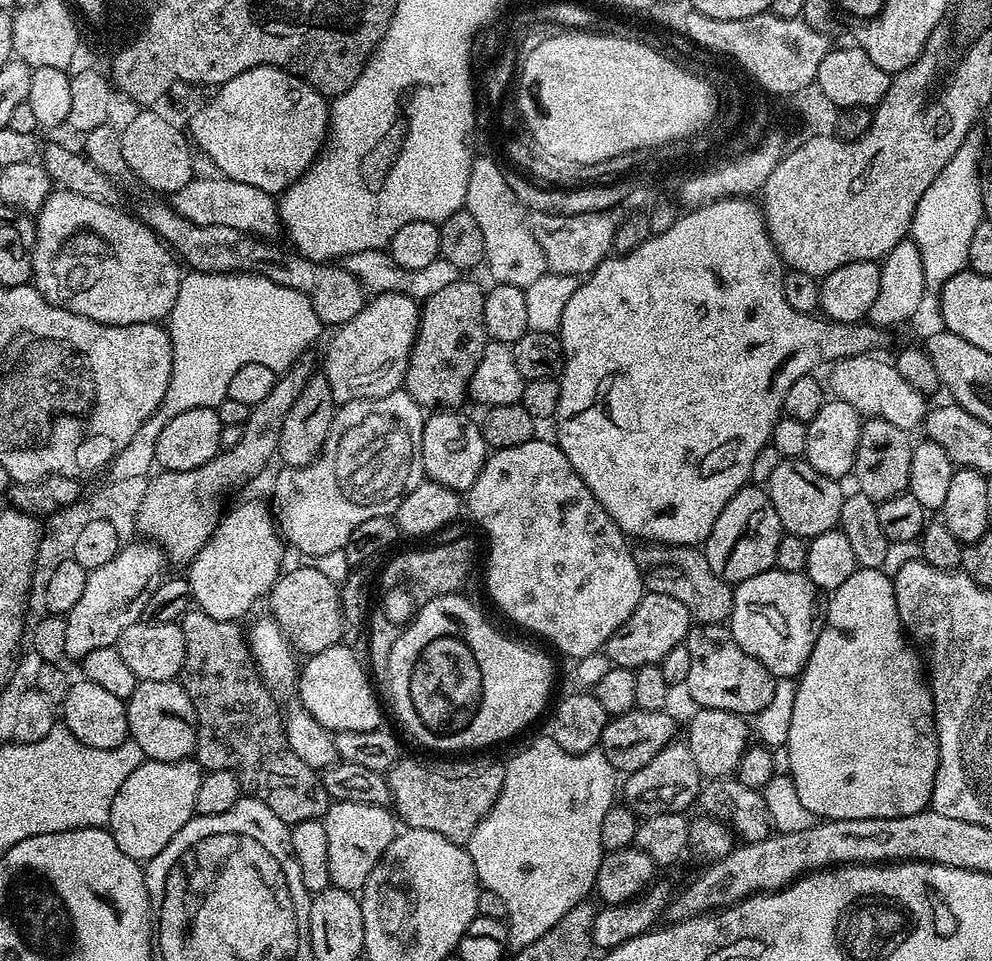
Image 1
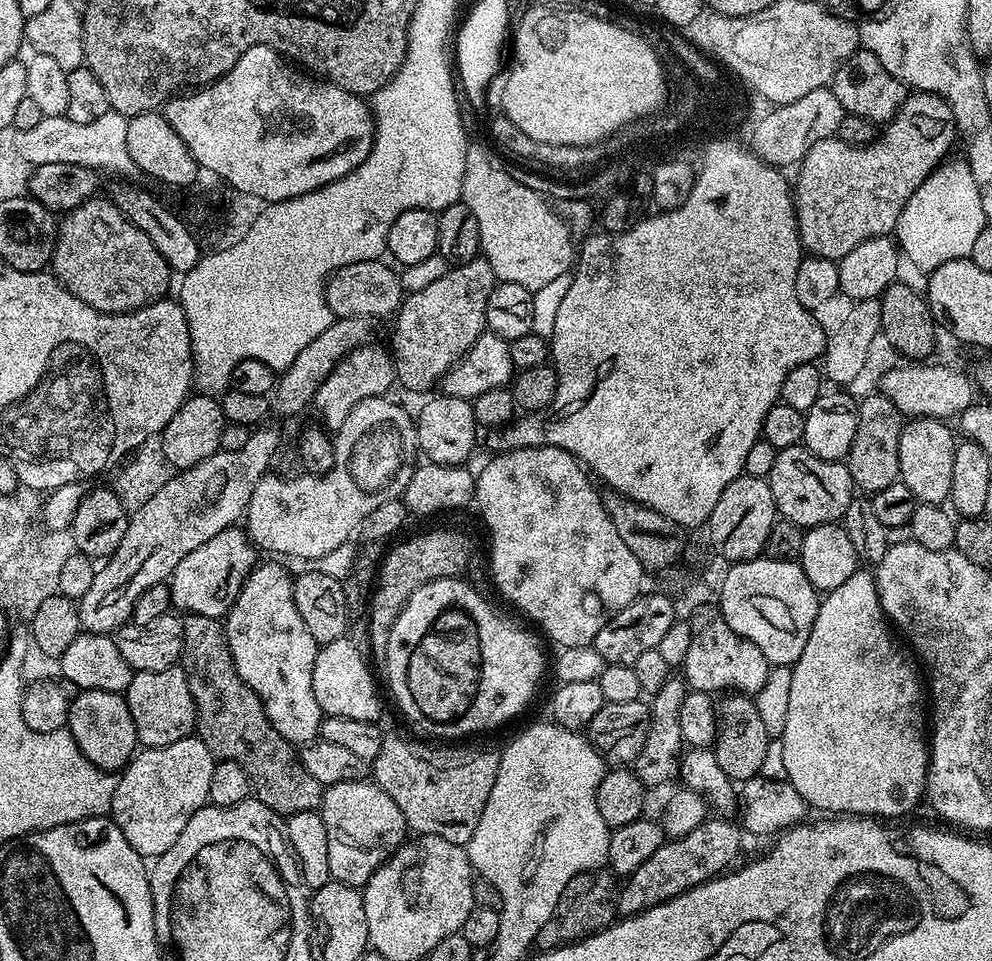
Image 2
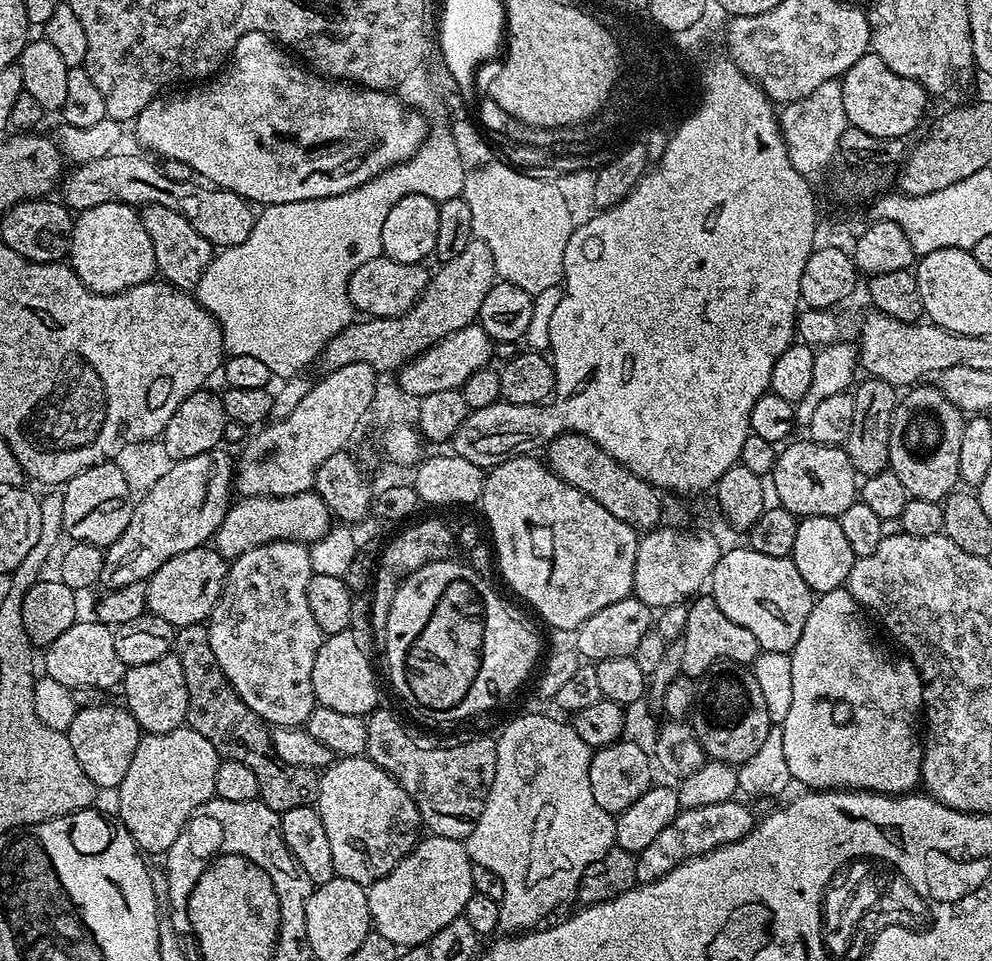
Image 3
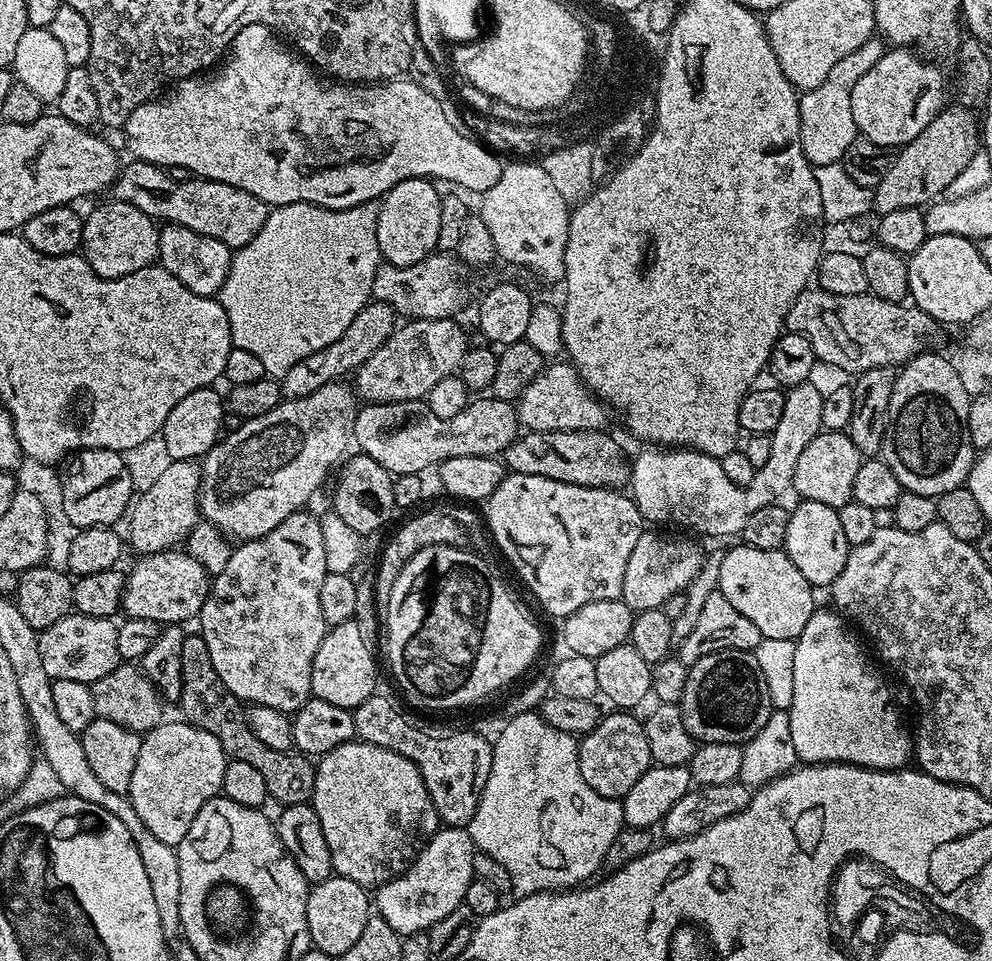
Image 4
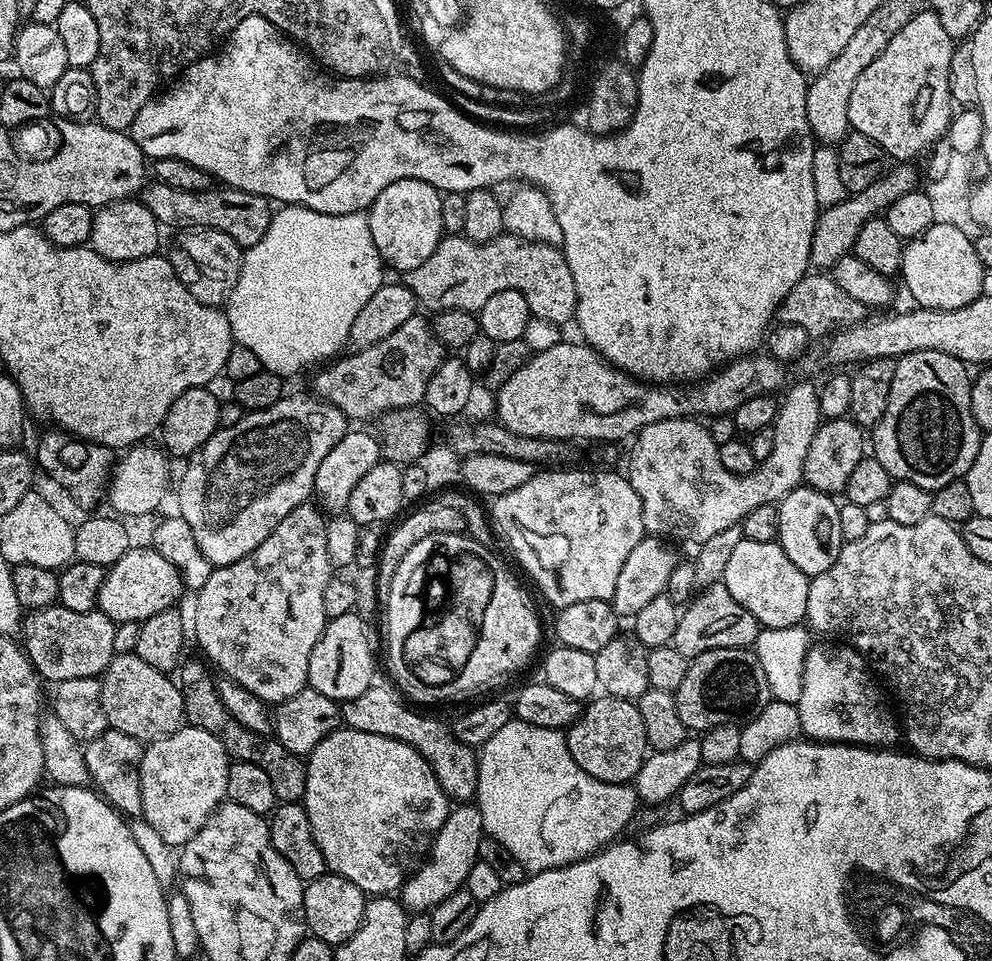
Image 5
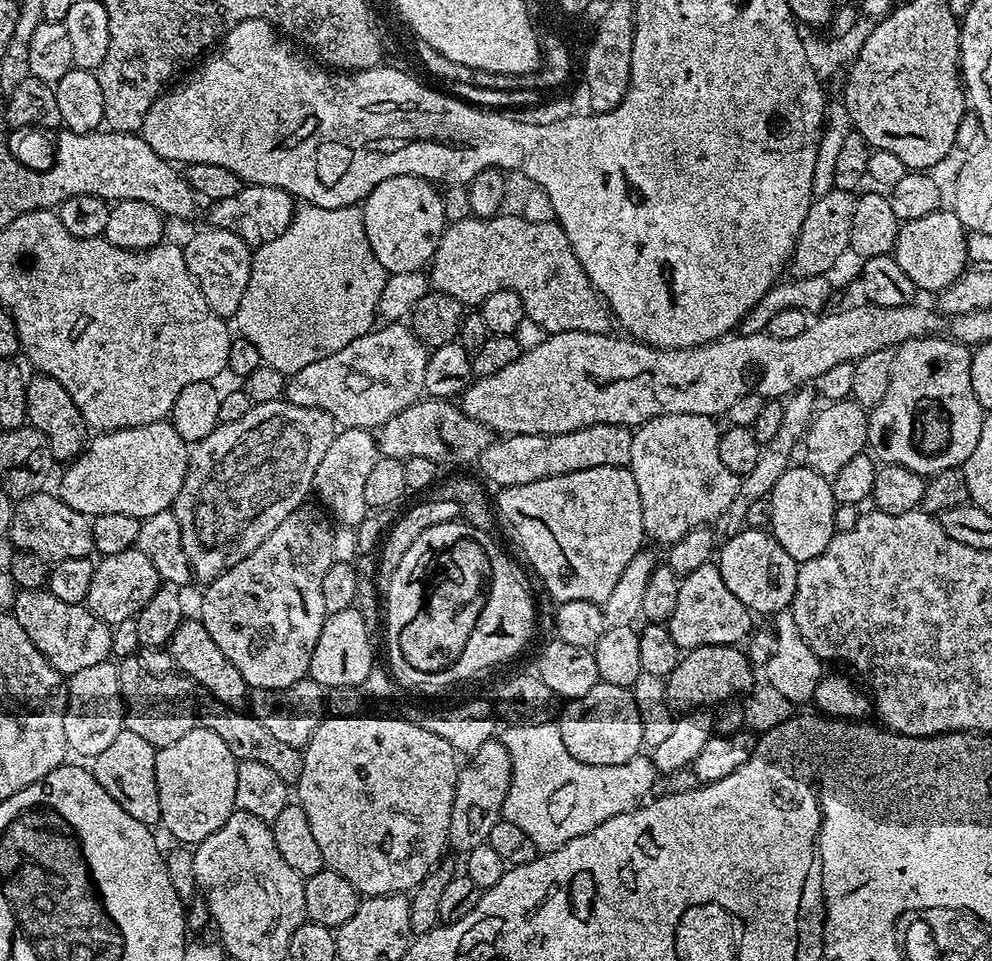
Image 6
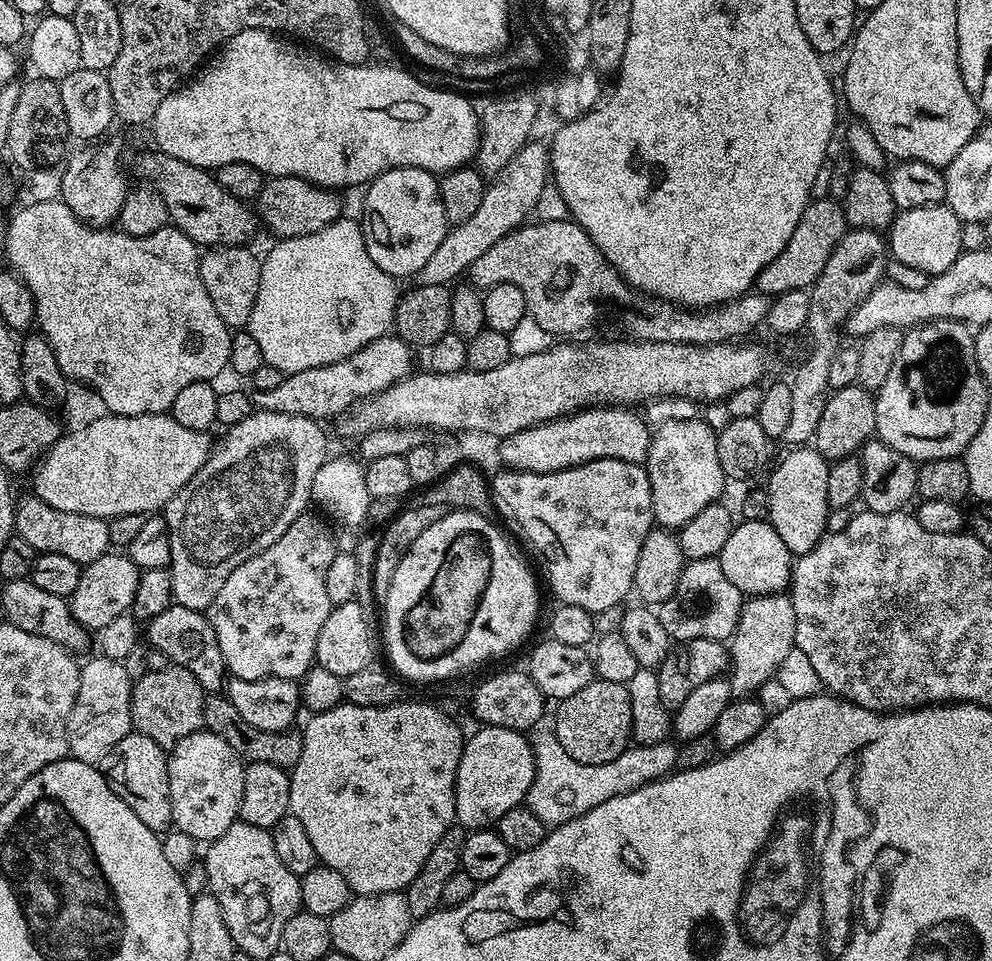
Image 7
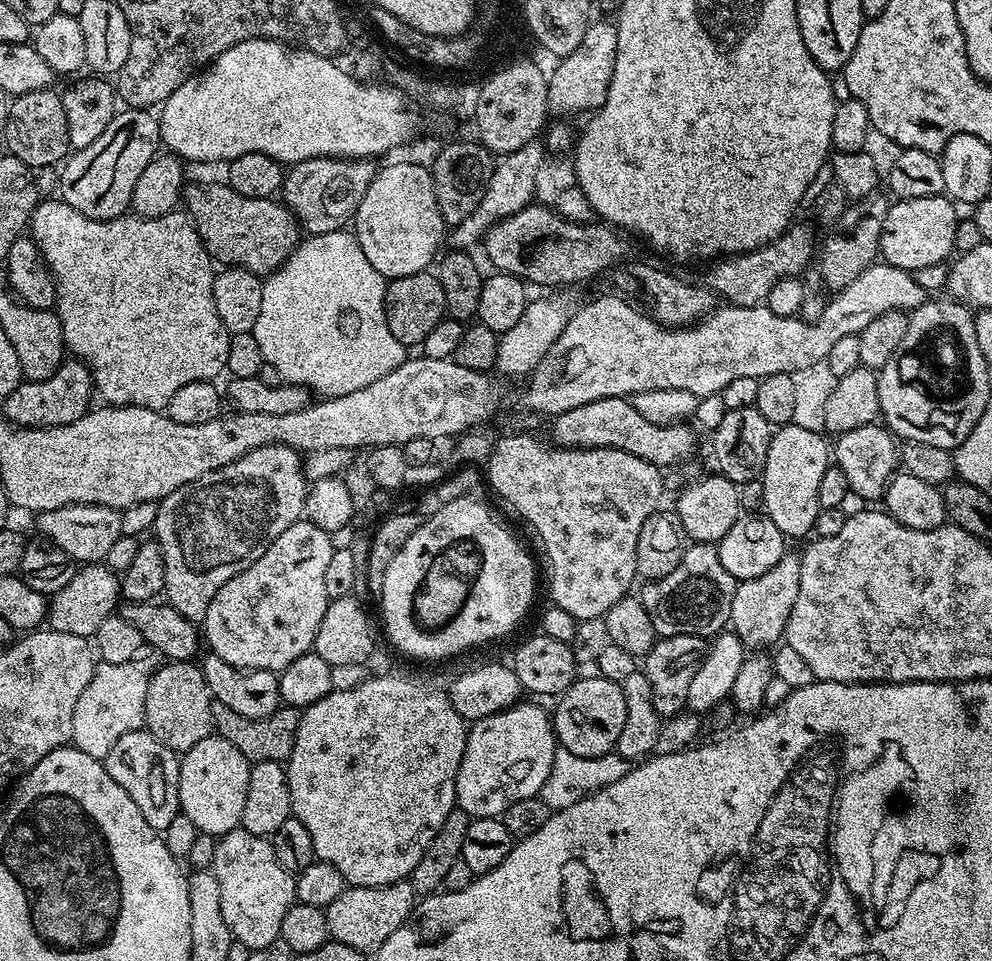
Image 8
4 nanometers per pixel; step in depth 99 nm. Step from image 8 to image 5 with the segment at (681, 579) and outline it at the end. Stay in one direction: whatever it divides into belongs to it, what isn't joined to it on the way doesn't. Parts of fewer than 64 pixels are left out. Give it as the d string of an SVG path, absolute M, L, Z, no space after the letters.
M723 582L712 584L703 589L681 611L678 630L674 630L674 638L670 645L678 654L689 658L695 658L698 654L706 654L706 650L718 650L719 648L747 648L751 649L756 642L762 625L750 614L750 610L736 601L726 590Z

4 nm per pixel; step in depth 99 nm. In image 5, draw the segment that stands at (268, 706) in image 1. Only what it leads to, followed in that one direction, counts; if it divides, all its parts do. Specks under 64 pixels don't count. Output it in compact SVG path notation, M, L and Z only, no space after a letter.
M185 659L178 668L178 683L184 699L185 721L193 728L201 728L214 734L233 761L254 762L254 766L259 766L270 777L277 801L303 801L308 773L307 763L290 750L286 750L286 746L282 746L279 740L271 735L259 736L254 734L254 730L246 730L246 726L242 726L242 722L238 722L238 718L234 718L234 714L230 714L230 710L222 704L222 698L216 689L217 677L210 671L209 665L203 659L187 660Z

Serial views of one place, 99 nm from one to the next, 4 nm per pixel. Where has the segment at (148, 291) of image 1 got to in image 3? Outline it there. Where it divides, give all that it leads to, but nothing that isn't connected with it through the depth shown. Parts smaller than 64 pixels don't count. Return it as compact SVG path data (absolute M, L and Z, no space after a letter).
M102 202L102 206L90 206L90 210L79 213L72 221L72 241L68 247L67 259L80 281L92 292L103 296L130 290L134 286L145 284L157 275L150 234L146 234L146 226L142 226L139 211L130 204Z

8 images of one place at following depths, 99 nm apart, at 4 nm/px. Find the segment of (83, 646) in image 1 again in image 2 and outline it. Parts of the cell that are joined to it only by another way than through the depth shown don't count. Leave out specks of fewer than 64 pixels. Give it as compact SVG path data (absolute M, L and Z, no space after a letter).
M265 422L253 428L249 441L241 450L219 450L210 458L203 459L190 468L181 469L173 475L170 482L166 482L166 485L154 494L153 498L131 513L126 534L122 536L118 548L97 569L92 585L86 590L86 594L80 596L77 603L83 631L110 634L123 627L131 619L133 604L144 590L151 585L165 583L186 554L190 554L191 550L196 550L222 530L237 525L243 519L247 513L250 495L260 479L267 475L268 466L282 436L279 426L272 423Z

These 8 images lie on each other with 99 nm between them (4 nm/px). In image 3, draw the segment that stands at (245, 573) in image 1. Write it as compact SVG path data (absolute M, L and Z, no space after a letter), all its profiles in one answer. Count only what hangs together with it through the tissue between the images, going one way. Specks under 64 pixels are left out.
M203 546L178 554L164 562L160 569L146 581L148 586L148 612L166 618L174 626L204 624L228 579L229 561L217 554L215 547Z

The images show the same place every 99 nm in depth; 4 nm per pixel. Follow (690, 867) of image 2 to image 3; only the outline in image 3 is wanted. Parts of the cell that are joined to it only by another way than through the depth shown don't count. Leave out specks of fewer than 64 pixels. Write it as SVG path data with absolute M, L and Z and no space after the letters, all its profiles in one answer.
M733 798L726 802L714 802L712 806L698 806L697 808L685 808L666 826L666 830L660 831L636 856L636 879L641 884L649 884L658 878L662 878L670 870L674 870L684 860L690 860L694 856L704 856L707 852L714 851L727 844L738 842L750 830L756 827L757 817L743 804L743 799Z

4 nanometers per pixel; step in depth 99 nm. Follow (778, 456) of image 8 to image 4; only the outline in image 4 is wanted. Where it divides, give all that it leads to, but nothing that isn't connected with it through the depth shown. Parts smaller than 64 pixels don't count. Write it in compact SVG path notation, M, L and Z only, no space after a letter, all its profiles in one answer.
M801 499L800 505L791 509L786 528L786 542L783 551L787 552L790 562L798 566L802 578L812 585L813 589L827 589L842 574L850 546L846 542L846 533L842 531L842 518L839 511L822 502Z

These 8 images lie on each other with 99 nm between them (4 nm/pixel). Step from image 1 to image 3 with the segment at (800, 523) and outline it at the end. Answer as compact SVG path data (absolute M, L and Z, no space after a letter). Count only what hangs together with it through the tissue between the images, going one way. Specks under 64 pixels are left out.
M803 438L804 440L793 439L791 442L785 443L783 447L779 449L780 457L776 460L776 465L772 468L772 484L770 480L770 488L776 491L779 507L790 510L798 518L805 516L834 516L839 517L842 514L842 510L847 510L852 504L857 503L858 500L858 474L854 470L854 466L850 462L847 452L844 451L843 447L834 444L816 444L810 438Z

